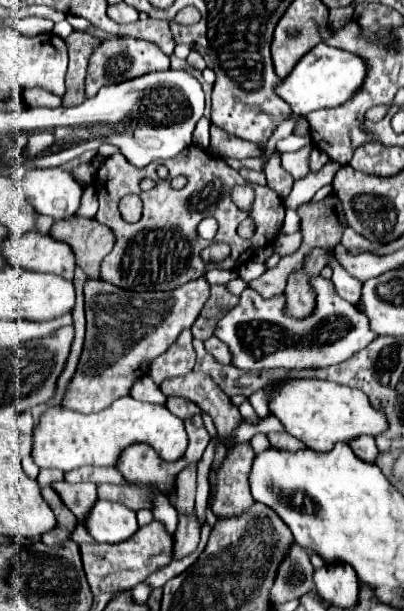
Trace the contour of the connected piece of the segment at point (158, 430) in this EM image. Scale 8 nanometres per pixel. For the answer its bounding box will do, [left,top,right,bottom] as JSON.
[32,397,188,473]

